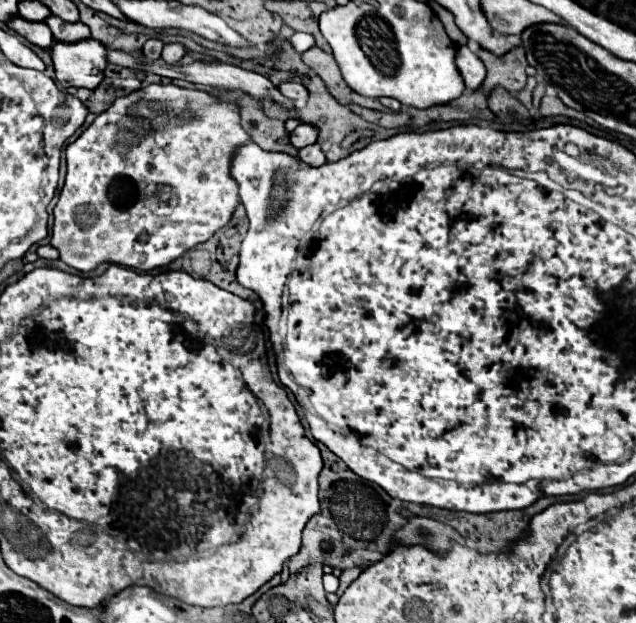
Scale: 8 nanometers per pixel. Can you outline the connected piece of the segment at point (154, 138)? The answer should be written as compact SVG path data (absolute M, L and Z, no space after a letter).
M152 83L146 89L118 97L114 105L102 111L94 123L66 147L68 173L54 207L50 243L60 251L60 259L66 265L82 273L102 263L136 267L142 271L170 265L186 251L208 241L232 219L232 213L240 205L240 195L238 181L230 175L230 163L234 153L250 141L252 135L240 125L240 105L224 101L208 91L192 91L174 83Z

